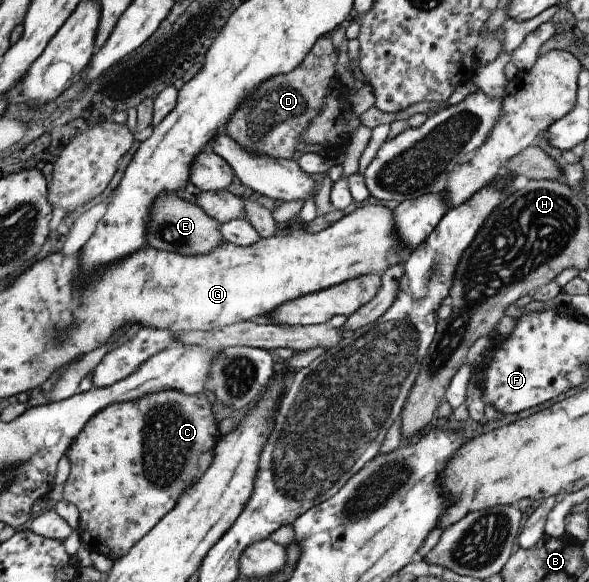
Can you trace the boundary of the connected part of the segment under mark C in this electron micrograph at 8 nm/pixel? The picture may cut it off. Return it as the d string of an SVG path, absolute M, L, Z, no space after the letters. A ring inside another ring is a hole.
M164 389L164 391L156 391L154 394L144 395L136 400L112 403L112 405L104 407L102 411L98 411L86 421L84 427L80 429L80 433L76 435L76 438L70 443L70 447L64 453L70 465L70 473L62 485L63 500L72 503L78 509L78 527L76 527L76 530L80 544L86 551L97 552L114 561L119 556L125 555L142 537L146 536L146 533L150 532L150 529L154 528L154 525L158 524L158 521L162 520L162 517L166 516L166 513L174 508L184 489L190 488L192 485L192 479L198 471L197 460L200 454L213 449L217 443L219 431L210 409L211 404L206 393L186 395L186 393L176 389Z

